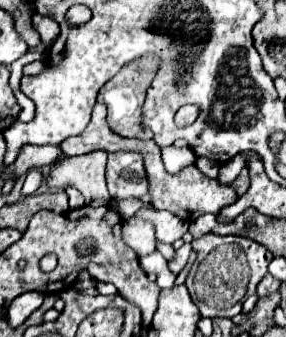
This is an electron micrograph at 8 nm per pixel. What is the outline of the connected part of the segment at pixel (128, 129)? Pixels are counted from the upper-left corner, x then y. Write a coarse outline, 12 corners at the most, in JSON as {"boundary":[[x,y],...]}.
{"boundary":[[141,56],[101,88],[107,124],[127,138],[153,138],[141,126],[145,90],[161,66]]}

